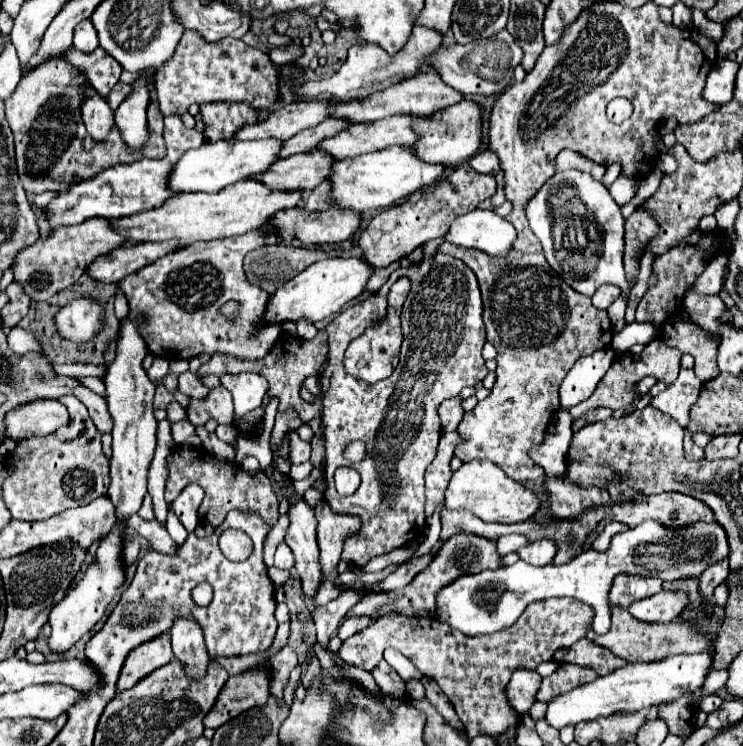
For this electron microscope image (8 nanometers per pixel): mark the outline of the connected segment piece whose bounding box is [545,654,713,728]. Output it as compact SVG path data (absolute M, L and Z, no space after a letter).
M681 654L649 664L627 664L607 676L601 676L589 684L581 684L579 688L553 698L547 704L545 718L553 728L563 728L567 724L579 724L583 720L613 714L617 710L635 712L649 706L661 706L681 696L693 696L697 690L701 690L711 670L713 670L711 654Z

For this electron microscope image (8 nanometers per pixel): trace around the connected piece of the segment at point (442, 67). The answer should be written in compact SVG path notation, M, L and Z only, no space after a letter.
M501 30L485 40L473 40L465 46L455 44L451 32L445 36L443 46L429 58L429 64L441 74L441 78L459 90L461 94L485 94L485 96L497 96L505 86L513 82L513 70L521 64L523 50L515 44L513 36L507 30Z

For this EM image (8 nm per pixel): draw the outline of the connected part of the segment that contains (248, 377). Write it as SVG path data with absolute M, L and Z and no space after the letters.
M223 374L221 384L233 394L235 426L247 412L257 410L267 394L267 382L259 374Z

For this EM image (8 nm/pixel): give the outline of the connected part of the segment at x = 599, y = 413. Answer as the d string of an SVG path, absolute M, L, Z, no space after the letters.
M607 408L591 410L591 412L587 412L583 418L579 418L579 420L575 420L575 422L573 422L573 432L581 430L581 428L583 428L583 426L587 426L587 424L593 424L593 422L605 420L605 418L609 418L609 416L611 416L611 410L607 410Z

